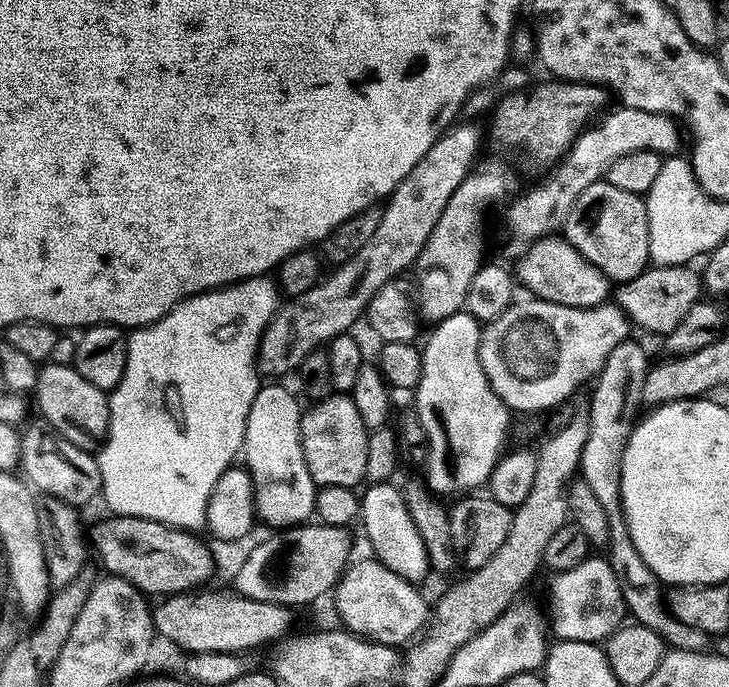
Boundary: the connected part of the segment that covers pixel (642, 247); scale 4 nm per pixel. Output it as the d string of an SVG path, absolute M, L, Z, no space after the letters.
M600 178L588 185L574 202L576 217L565 226L563 235L594 267L613 281L635 280L649 263L647 206L637 193L627 192Z

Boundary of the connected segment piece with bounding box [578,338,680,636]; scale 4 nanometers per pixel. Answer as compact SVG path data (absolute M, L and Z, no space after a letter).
M627 338L613 345L603 366L597 371L594 388L588 397L588 432L583 452L580 455L578 470L581 479L587 482L590 490L602 505L607 516L607 526L610 527L611 538L608 543L609 563L618 568L621 577L621 595L625 607L629 608L637 623L654 629L663 636L679 633L680 624L671 616L664 601L664 592L660 581L645 564L638 554L637 548L630 538L629 527L626 526L624 506L621 502L620 468L624 457L625 446L628 443L629 425L622 418L626 404L626 388L631 376L637 376L647 371L650 366L648 356L643 346Z

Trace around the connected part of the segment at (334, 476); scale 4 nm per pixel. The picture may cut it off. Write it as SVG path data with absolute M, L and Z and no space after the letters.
M329 394L323 400L315 401L311 407L300 417L300 441L310 474L320 486L359 485L368 459L370 432L362 422L362 414L358 414L358 406L354 406L351 395Z

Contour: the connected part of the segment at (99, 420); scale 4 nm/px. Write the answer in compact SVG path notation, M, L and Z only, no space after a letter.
M48 362L36 373L34 393L40 412L53 424L51 427L69 444L80 448L96 450L108 434L110 422L109 393L99 388L92 380L87 380L79 367Z

